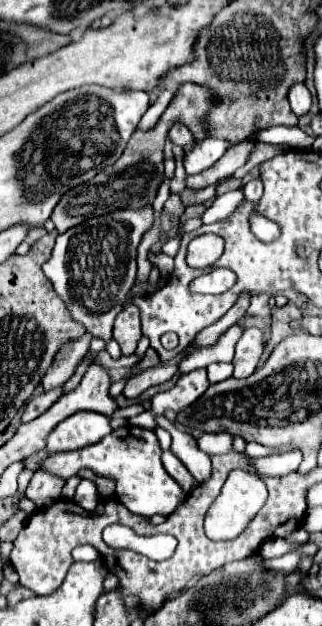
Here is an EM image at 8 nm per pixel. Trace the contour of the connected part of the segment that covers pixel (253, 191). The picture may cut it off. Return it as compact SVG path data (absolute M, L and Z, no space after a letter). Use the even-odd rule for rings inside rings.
M253 179L245 185L243 189L243 195L245 195L245 201L259 201L261 195L263 195L263 185L259 179Z

